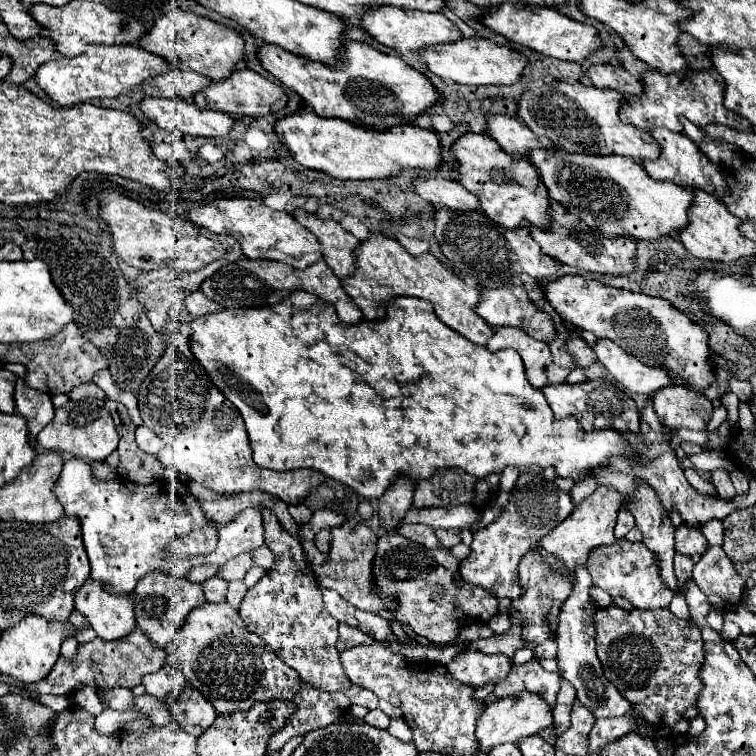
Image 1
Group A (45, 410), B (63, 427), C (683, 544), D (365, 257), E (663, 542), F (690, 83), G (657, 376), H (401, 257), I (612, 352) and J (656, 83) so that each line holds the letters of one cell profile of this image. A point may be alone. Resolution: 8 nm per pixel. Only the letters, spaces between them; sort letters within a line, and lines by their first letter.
A
B
C
D H
E
F J
G I

